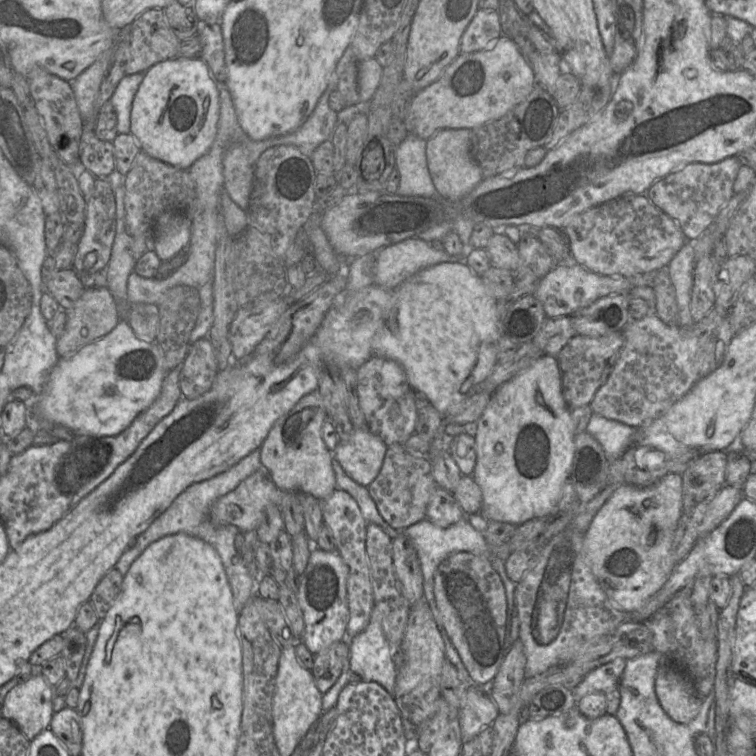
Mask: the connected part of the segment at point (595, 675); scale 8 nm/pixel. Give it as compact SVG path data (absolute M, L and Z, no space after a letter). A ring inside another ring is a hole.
M618 657L590 671L576 687L570 689L575 702L588 694L605 694L618 688L626 663L627 659Z

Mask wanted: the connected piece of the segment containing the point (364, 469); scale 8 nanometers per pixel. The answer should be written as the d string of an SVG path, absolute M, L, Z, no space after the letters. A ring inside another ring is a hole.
M354 427L346 440L341 440L333 453L345 473L360 485L368 486L377 477L383 464L388 446L370 430Z

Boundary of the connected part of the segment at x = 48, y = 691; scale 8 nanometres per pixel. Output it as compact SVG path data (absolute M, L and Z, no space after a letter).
M39 672L12 688L2 703L2 717L15 723L31 741L48 729L54 714L54 688Z

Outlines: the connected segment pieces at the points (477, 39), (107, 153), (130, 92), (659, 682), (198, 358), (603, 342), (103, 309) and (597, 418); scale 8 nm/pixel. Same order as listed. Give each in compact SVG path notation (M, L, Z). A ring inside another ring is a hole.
M479 9L465 29L460 52L472 53L487 48L503 34L500 16L494 9Z
M83 127L79 144L79 162L97 178L106 178L115 170L113 144L96 137L93 129Z
M145 73L125 75L109 100L116 112L118 134L130 133L132 102Z
M664 656L655 681L659 703L667 715L679 723L690 722L699 712L703 700L694 680L677 666L671 656Z
M203 338L190 345L179 375L181 398L196 398L208 391L220 372L214 348Z
M622 331L599 337L576 335L556 356L560 372L563 397L571 410L591 402L597 390L612 372L624 345Z
M86 288L74 305L64 311L67 317L65 328L56 341L56 351L60 358L70 357L81 347L103 338L119 322L116 300L108 288Z
M593 413L586 427L602 446L608 460L616 460L635 444L637 429Z

